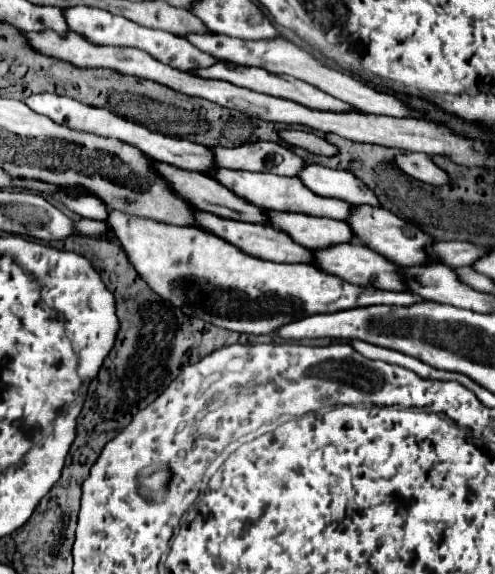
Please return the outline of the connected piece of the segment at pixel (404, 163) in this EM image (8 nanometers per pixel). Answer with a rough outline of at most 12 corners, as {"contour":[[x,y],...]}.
{"contour":[[425,153],[399,155],[407,175],[435,185],[451,183]]}

